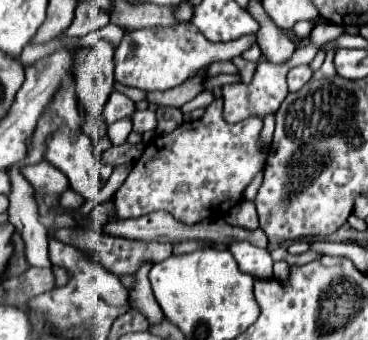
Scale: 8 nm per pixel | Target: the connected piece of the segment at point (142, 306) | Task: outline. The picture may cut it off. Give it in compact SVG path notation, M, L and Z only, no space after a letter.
M141 267L135 273L137 283L135 283L135 289L129 291L129 299L131 299L131 307L137 307L141 313L145 313L149 323L155 323L155 319L163 317L163 311L161 311L159 303L155 301L151 283L147 279L147 273L149 273L149 267Z

